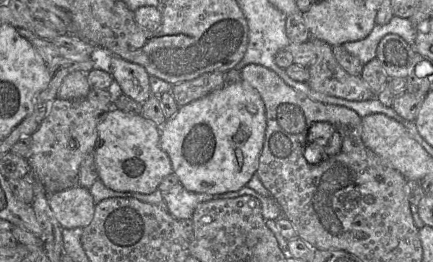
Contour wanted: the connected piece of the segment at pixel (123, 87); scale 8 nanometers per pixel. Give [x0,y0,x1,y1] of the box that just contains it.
[111,54,151,103]

